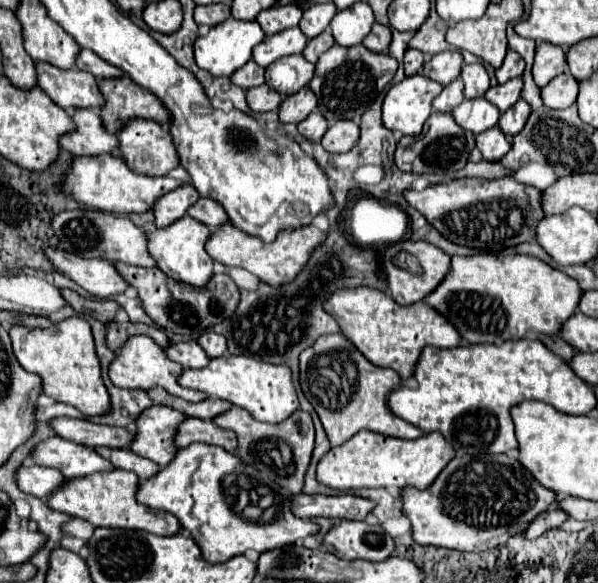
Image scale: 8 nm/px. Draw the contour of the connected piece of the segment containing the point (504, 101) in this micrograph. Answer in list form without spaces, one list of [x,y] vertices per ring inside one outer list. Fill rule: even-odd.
[[[516,77],[516,79],[510,79],[508,83],[504,85],[496,85],[496,87],[490,87],[486,91],[486,99],[496,105],[500,109],[500,113],[504,113],[506,109],[510,109],[518,99],[520,99],[520,91],[522,91],[522,79]]]

